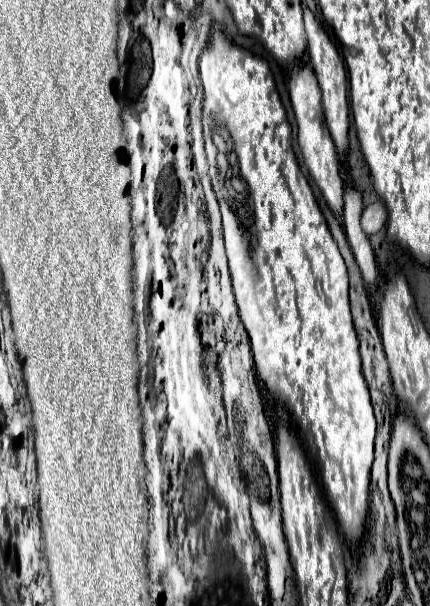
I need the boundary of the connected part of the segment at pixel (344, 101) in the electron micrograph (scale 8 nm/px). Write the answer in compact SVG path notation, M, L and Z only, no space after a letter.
M304 4L304 26L306 26L306 36L308 36L310 62L312 62L312 68L314 68L314 72L316 72L318 84L320 84L320 88L322 88L322 106L324 106L326 124L328 124L330 136L332 136L338 152L346 152L346 150L348 150L348 126L350 126L346 68L344 68L344 62L342 62L338 50L334 48L334 44L330 42L328 34L324 32L324 28L320 26L320 22L314 18L314 14L310 12L310 8L308 8L306 4Z

